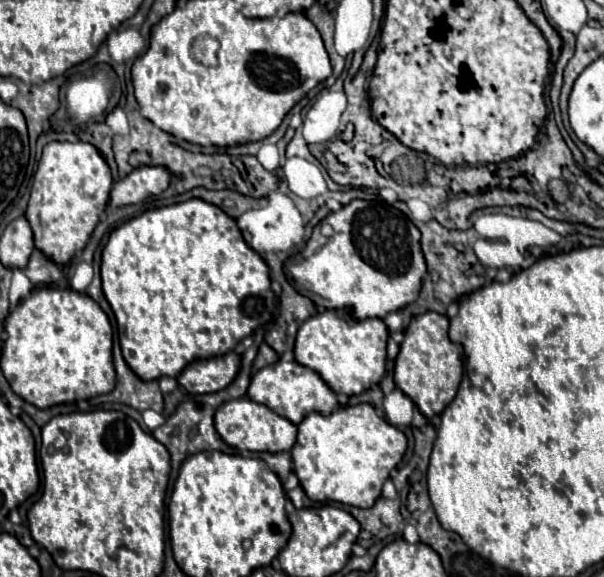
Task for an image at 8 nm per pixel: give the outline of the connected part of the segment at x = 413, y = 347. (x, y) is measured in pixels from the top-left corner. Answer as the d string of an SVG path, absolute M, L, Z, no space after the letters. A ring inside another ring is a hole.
M439 312L415 316L405 330L405 340L395 358L395 384L415 402L425 418L443 412L443 408L455 398L457 386L463 378L463 348L449 340L447 330L449 318Z

